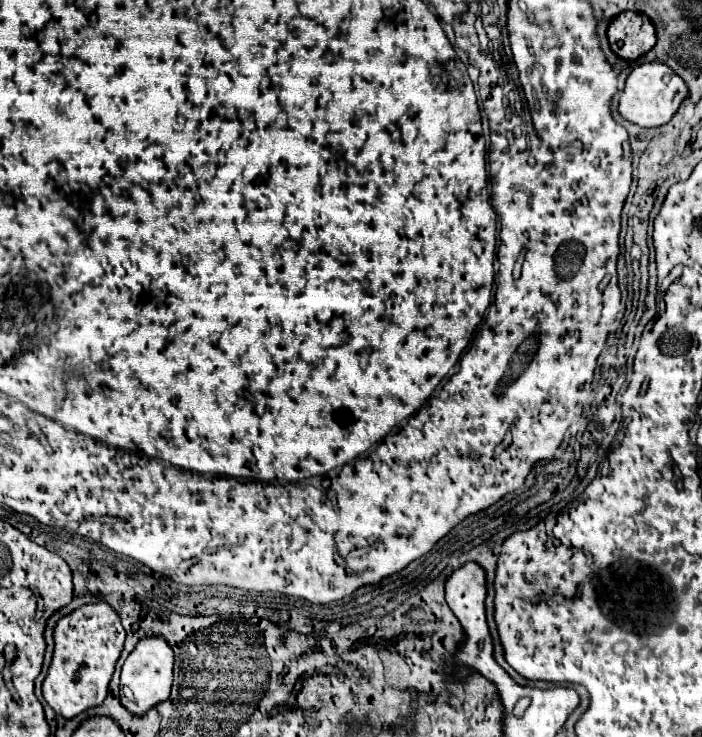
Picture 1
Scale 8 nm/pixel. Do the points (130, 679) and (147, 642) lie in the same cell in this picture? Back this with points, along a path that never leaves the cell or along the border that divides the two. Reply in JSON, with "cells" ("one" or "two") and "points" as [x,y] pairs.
{"cells":"one","points":[[127,676]]}

